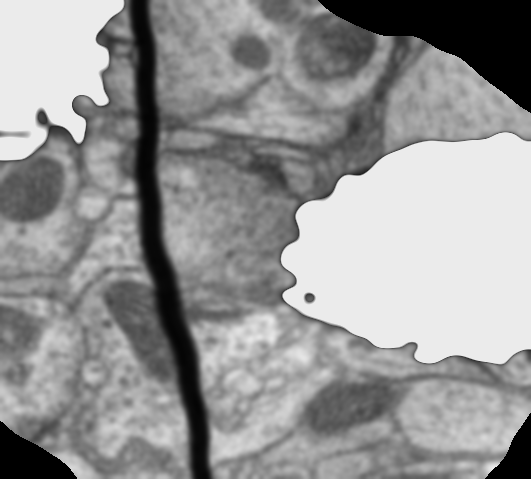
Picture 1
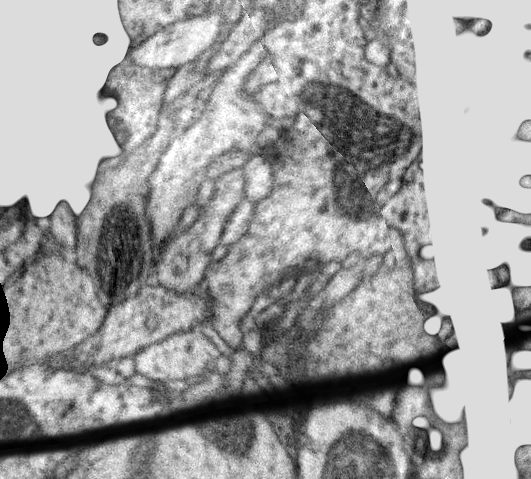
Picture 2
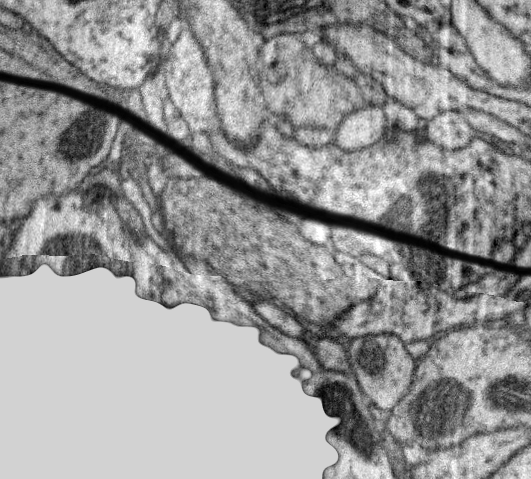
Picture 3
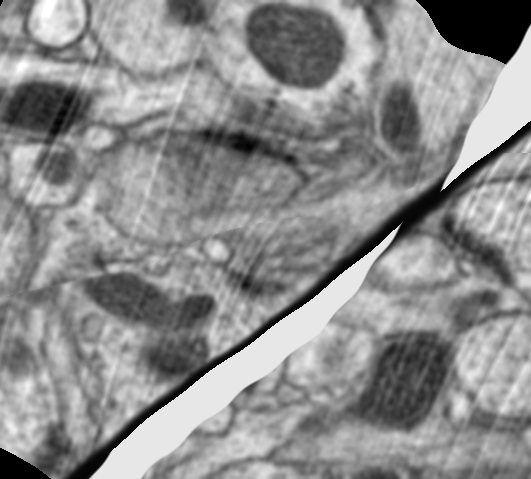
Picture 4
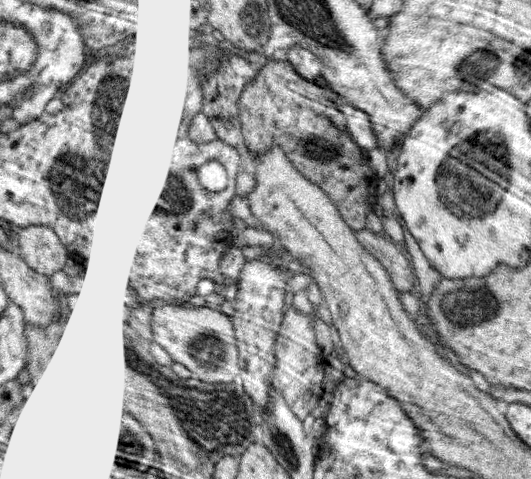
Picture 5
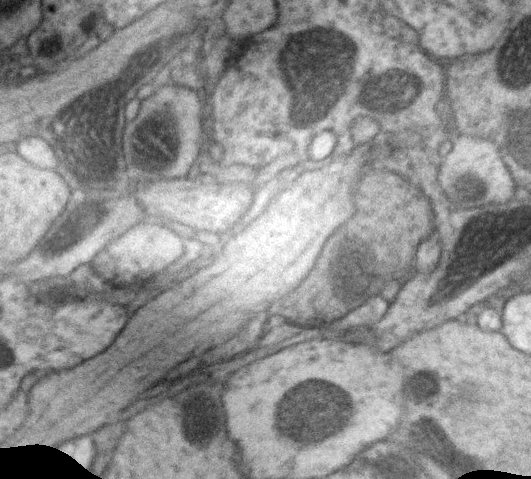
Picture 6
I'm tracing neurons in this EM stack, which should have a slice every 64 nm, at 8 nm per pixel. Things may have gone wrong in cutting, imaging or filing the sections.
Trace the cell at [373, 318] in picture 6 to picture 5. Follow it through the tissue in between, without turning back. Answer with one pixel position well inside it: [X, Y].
[358, 123]

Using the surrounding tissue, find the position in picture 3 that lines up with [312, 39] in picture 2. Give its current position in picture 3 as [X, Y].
[493, 174]

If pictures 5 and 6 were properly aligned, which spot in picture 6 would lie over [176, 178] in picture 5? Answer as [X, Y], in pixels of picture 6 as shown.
[324, 112]

